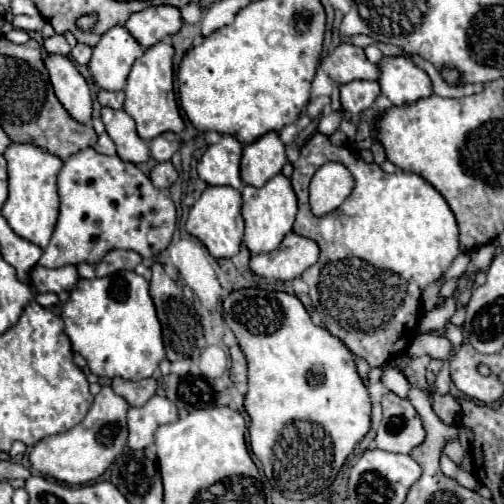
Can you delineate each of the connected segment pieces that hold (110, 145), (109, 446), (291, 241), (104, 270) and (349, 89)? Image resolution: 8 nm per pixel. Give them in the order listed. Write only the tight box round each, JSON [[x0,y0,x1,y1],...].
[[94,134,116,156],[30,386,128,486],[250,232,320,280],[76,250,142,278],[340,80,380,114]]

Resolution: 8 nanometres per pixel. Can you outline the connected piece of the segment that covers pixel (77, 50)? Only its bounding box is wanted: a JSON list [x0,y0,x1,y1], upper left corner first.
[72,44,92,66]

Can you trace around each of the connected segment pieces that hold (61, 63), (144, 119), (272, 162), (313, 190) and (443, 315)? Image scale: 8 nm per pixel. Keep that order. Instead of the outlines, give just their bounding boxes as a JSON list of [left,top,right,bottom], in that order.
[[46,56,92,124],[124,42,184,140],[240,132,288,186],[310,162,354,216],[418,296,456,332]]

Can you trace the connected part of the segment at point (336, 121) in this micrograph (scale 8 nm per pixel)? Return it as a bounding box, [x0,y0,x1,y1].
[318,112,342,136]

